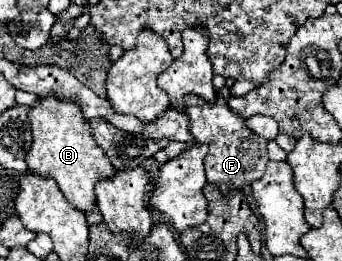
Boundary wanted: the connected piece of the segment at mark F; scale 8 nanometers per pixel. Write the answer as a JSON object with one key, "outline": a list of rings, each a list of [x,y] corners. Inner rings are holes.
{"outline":[[[186,95],[184,105],[190,119],[190,133],[194,135],[196,143],[208,145],[208,155],[204,157],[208,183],[218,185],[220,191],[228,191],[228,187],[246,189],[252,181],[264,175],[268,163],[266,139],[258,137],[252,129],[248,129],[246,119],[232,113],[226,99],[218,97],[214,103],[208,103],[196,95]]]}

